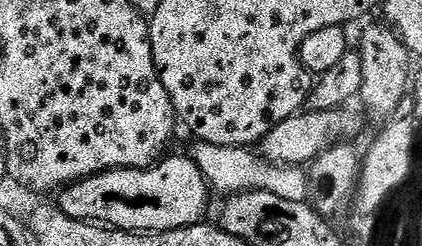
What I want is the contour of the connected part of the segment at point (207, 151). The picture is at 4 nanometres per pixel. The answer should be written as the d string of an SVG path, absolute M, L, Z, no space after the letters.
M199 140L193 142L193 144L191 149L188 149L188 155L197 163L207 182L217 192L218 190L224 191L223 193L264 190L293 201L306 201L309 196L309 176L299 166L285 166L277 162L263 161L263 158L257 152L245 146L228 148Z

